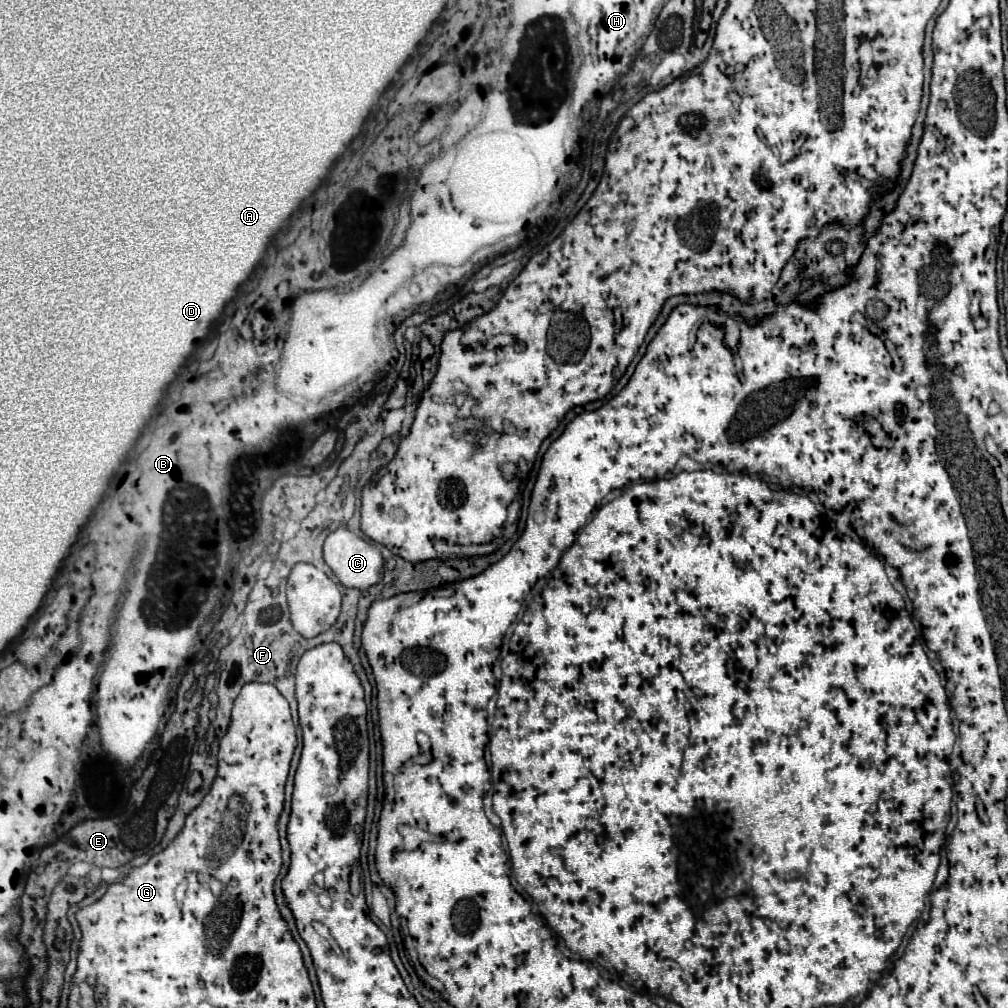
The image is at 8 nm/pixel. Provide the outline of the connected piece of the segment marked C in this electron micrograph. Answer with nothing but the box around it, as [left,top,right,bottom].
[324,528,384,590]

